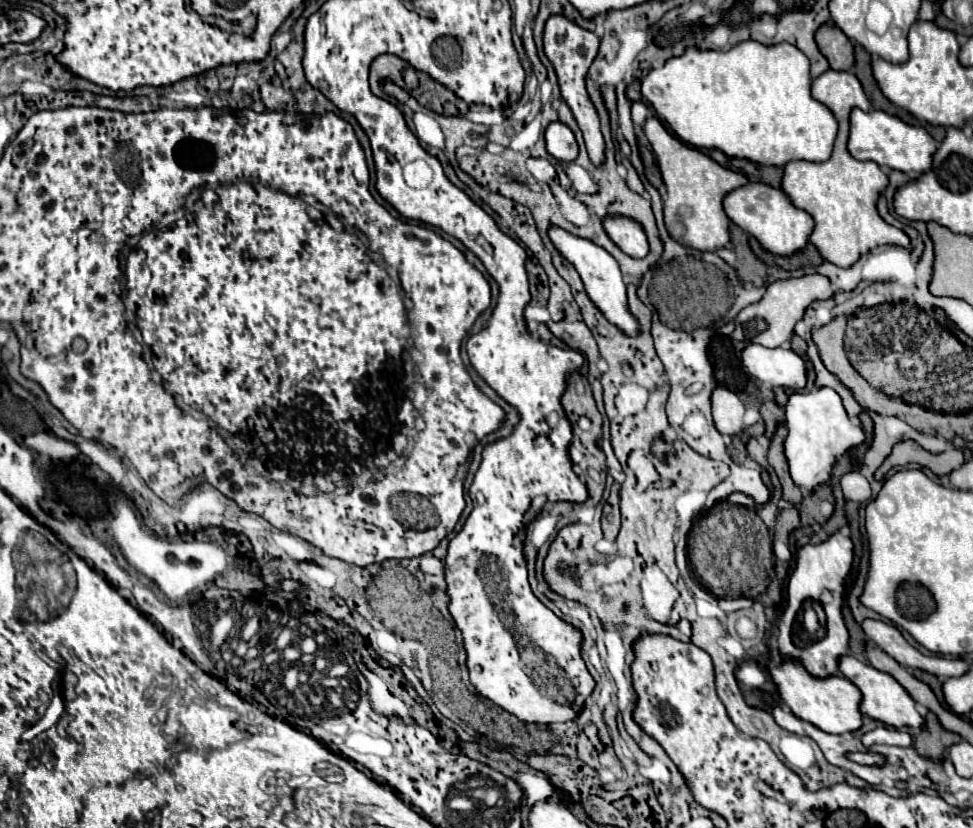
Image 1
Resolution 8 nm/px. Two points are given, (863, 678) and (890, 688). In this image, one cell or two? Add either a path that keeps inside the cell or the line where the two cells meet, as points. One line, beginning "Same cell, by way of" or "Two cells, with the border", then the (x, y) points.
Same cell, by way of (875, 689)

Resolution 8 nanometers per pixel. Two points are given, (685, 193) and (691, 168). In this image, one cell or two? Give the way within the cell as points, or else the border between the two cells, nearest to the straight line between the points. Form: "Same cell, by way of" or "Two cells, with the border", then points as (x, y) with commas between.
Same cell, by way of (690, 181)

